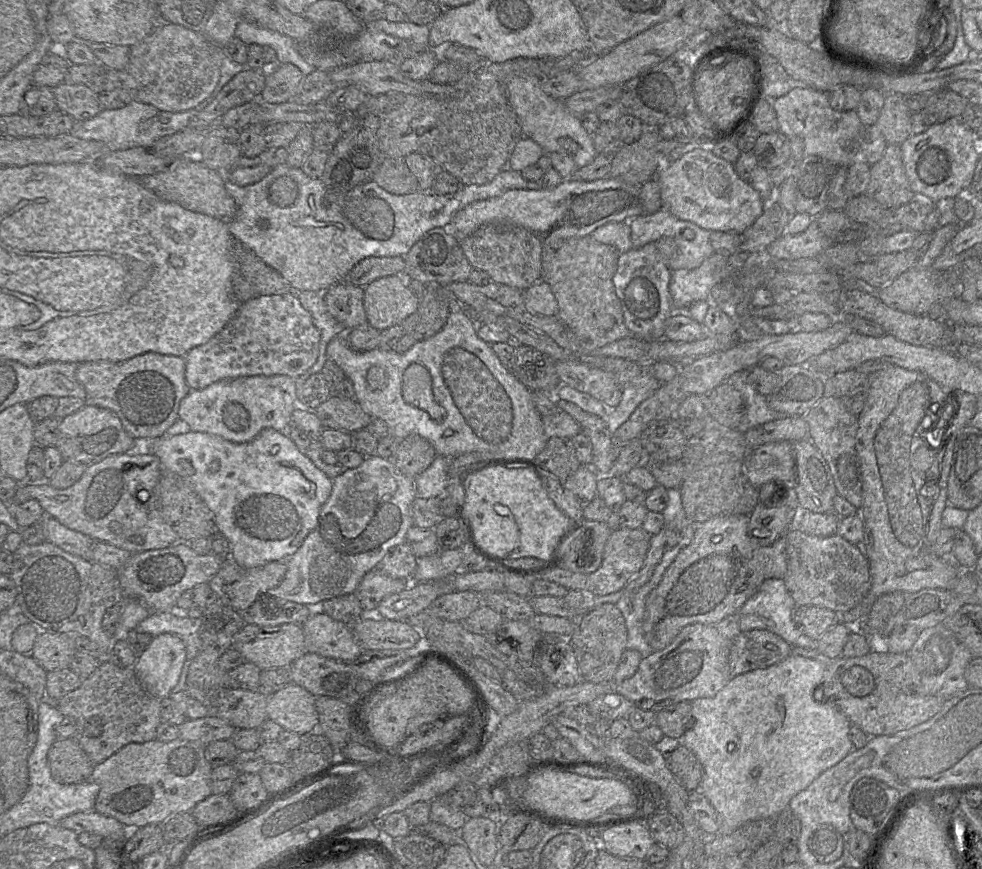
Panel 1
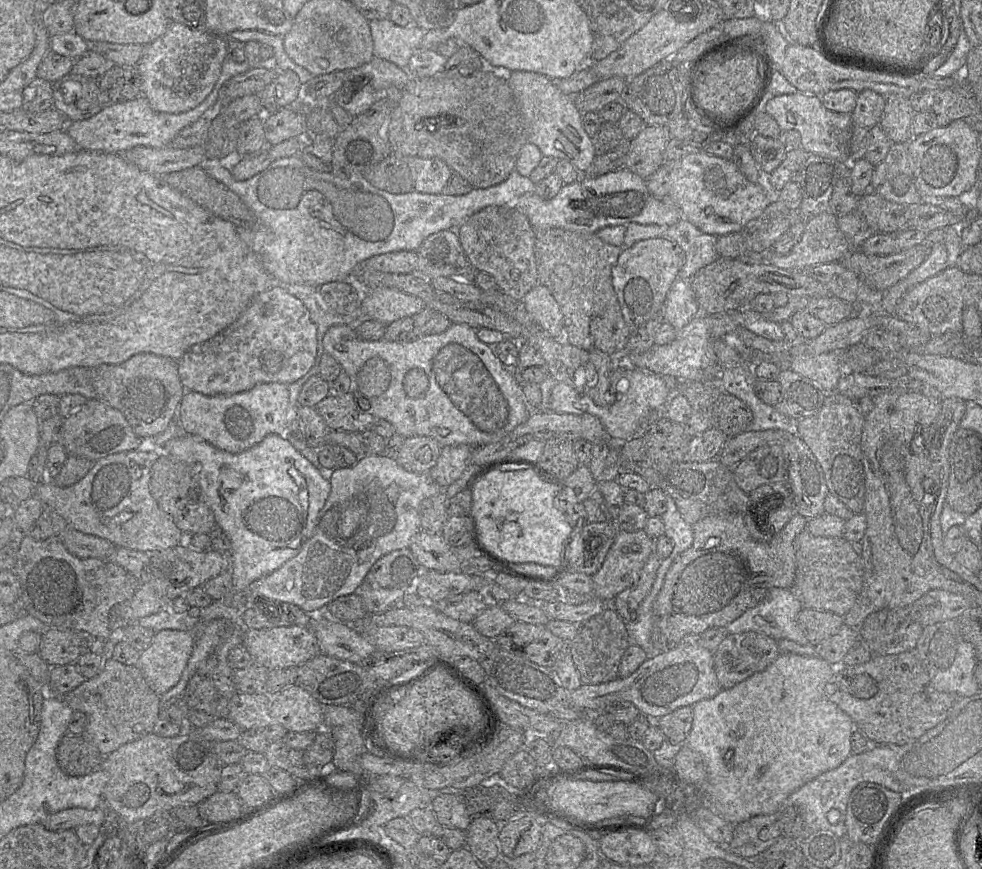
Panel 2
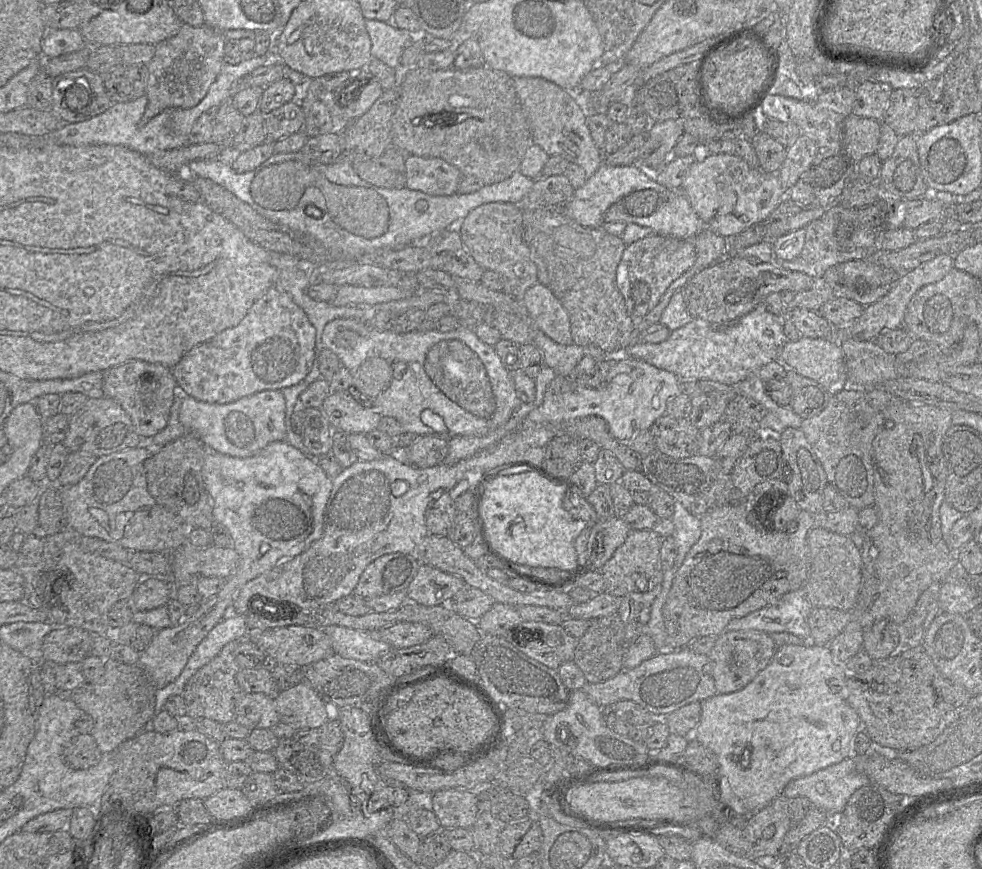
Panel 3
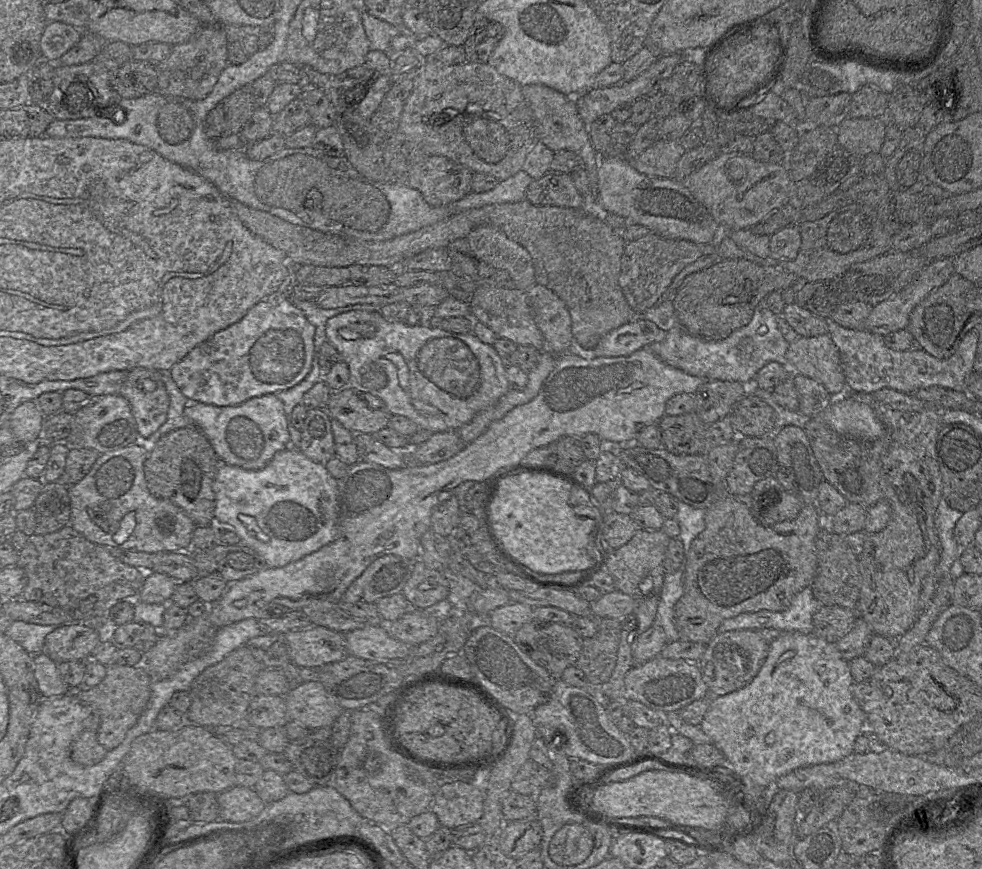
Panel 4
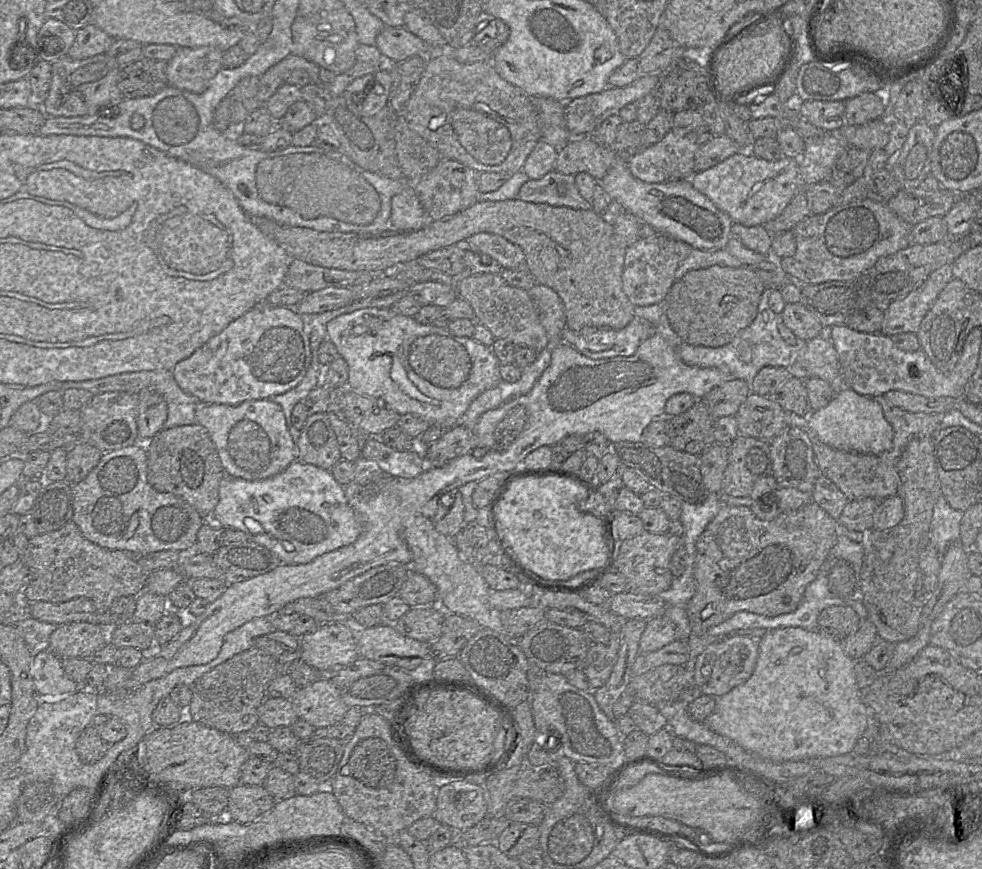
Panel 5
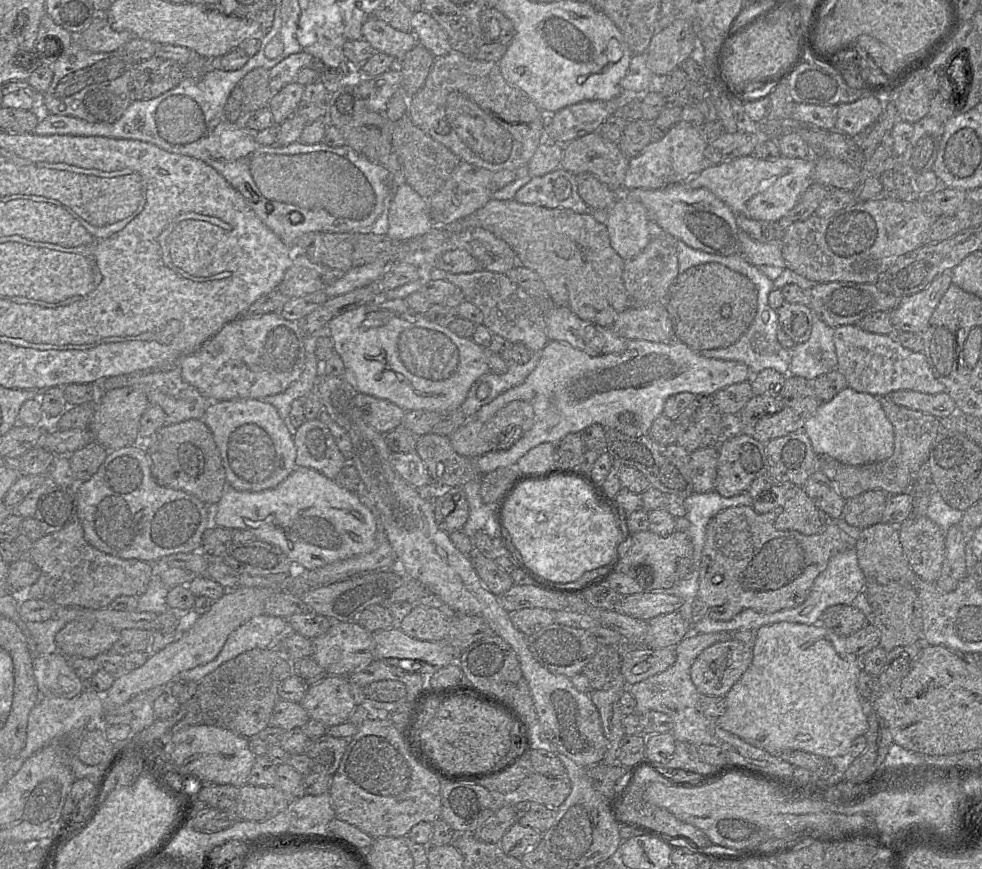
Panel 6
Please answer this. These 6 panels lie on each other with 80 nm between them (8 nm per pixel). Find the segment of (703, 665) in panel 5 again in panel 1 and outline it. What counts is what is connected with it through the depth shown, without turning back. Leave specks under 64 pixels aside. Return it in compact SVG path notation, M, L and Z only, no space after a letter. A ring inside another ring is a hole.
M766 630L740 632L732 639L729 652L731 677L779 663L792 654L792 646Z

